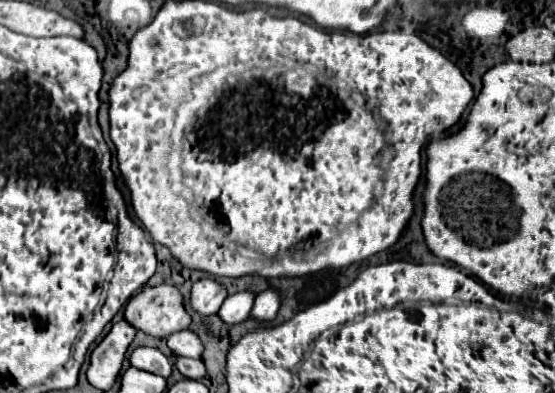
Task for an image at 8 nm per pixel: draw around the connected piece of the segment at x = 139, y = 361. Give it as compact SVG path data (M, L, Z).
M136 347L132 351L132 355L128 357L128 363L130 363L130 367L150 371L160 377L170 377L170 373L172 373L170 359L152 347Z

